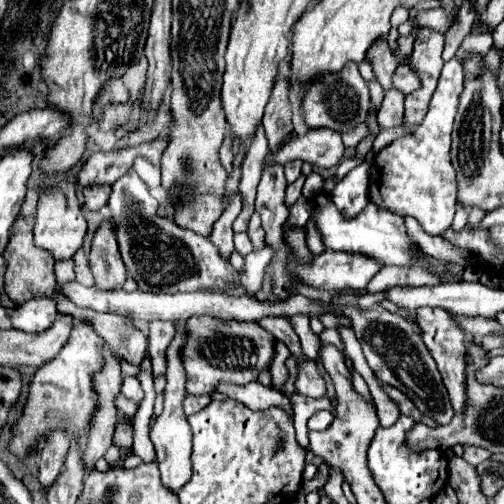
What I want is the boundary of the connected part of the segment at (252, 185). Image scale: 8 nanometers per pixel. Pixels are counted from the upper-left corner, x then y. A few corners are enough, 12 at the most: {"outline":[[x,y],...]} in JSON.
{"outline":[[263,127],[242,161],[242,213],[234,231],[246,231],[269,146]]}

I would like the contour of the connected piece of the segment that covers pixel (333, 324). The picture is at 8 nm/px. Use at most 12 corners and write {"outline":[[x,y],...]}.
{"outline":[[332,314],[318,316],[325,328],[337,329],[343,325],[351,327],[344,315]]}

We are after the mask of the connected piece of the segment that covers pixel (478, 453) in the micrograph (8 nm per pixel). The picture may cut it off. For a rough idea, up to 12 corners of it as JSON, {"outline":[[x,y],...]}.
{"outline":[[464,445],[464,459],[470,465],[492,455],[490,451],[474,445]]}

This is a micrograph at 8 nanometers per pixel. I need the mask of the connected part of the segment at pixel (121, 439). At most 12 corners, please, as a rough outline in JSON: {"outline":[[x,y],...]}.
{"outline":[[119,422],[113,435],[113,445],[129,450],[133,445],[133,429]]}

